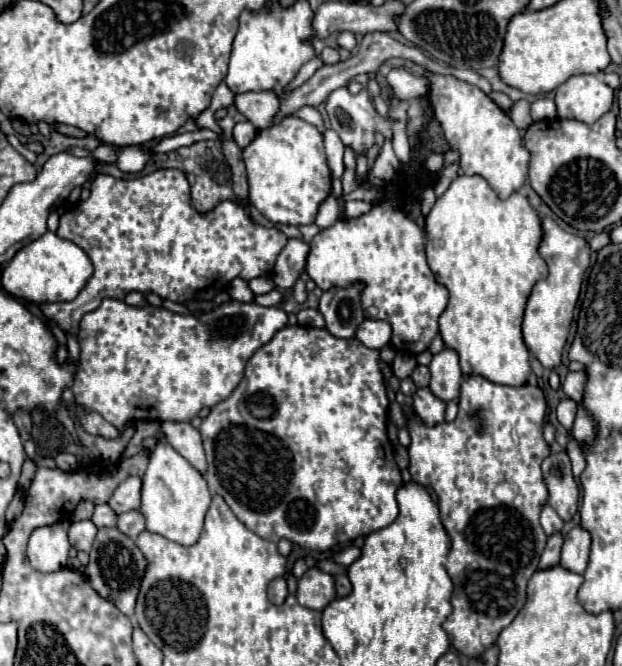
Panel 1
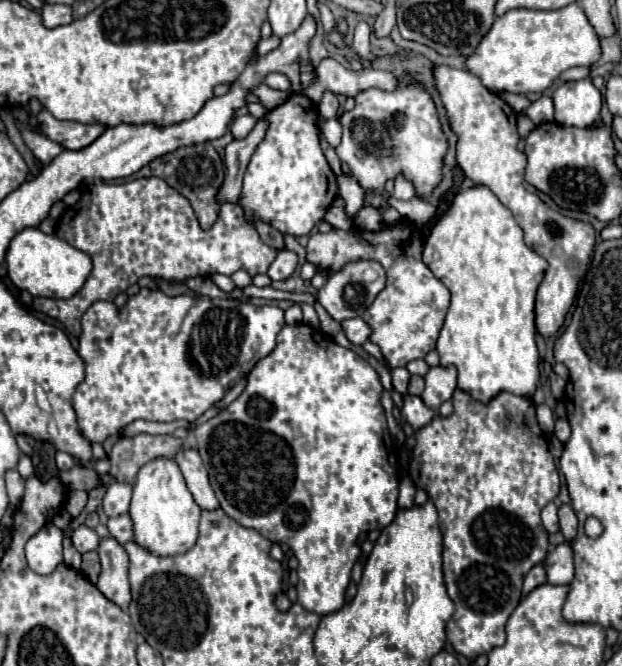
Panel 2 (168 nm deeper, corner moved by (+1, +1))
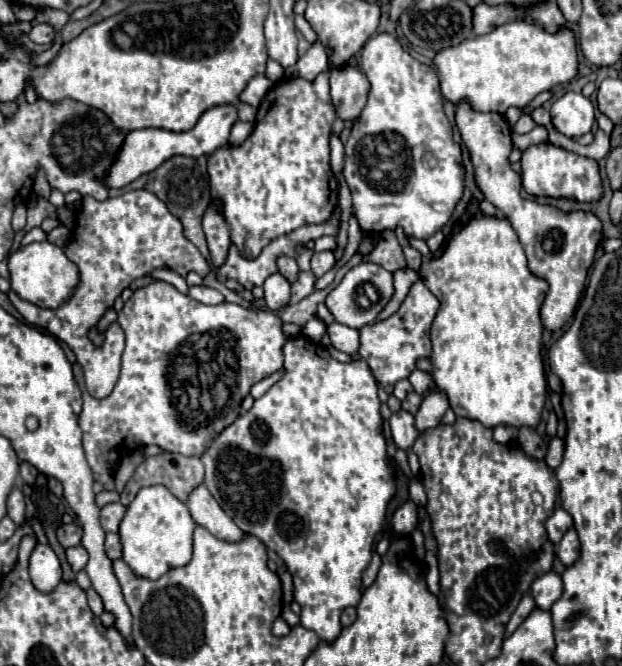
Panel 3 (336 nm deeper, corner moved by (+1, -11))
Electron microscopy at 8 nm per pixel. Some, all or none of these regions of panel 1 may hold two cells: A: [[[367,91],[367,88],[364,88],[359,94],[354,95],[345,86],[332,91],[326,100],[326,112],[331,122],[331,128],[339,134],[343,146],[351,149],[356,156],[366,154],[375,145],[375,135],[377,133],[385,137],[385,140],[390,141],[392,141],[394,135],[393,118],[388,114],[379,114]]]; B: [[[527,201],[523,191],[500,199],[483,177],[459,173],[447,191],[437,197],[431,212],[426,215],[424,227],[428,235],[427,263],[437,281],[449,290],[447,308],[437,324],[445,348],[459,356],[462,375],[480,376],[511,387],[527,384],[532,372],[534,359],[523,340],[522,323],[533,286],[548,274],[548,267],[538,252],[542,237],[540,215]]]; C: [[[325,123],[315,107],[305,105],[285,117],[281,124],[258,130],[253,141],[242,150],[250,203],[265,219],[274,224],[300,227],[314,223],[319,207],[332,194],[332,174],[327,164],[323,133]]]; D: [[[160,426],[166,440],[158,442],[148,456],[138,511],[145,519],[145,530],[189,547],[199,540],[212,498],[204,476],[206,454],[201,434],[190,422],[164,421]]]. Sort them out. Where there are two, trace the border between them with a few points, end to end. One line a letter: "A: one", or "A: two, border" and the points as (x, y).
A: one
B: one
C: two, border (293, 114), (312, 124), (322, 134)
D: two, border (166, 439), (184, 458), (203, 476)

